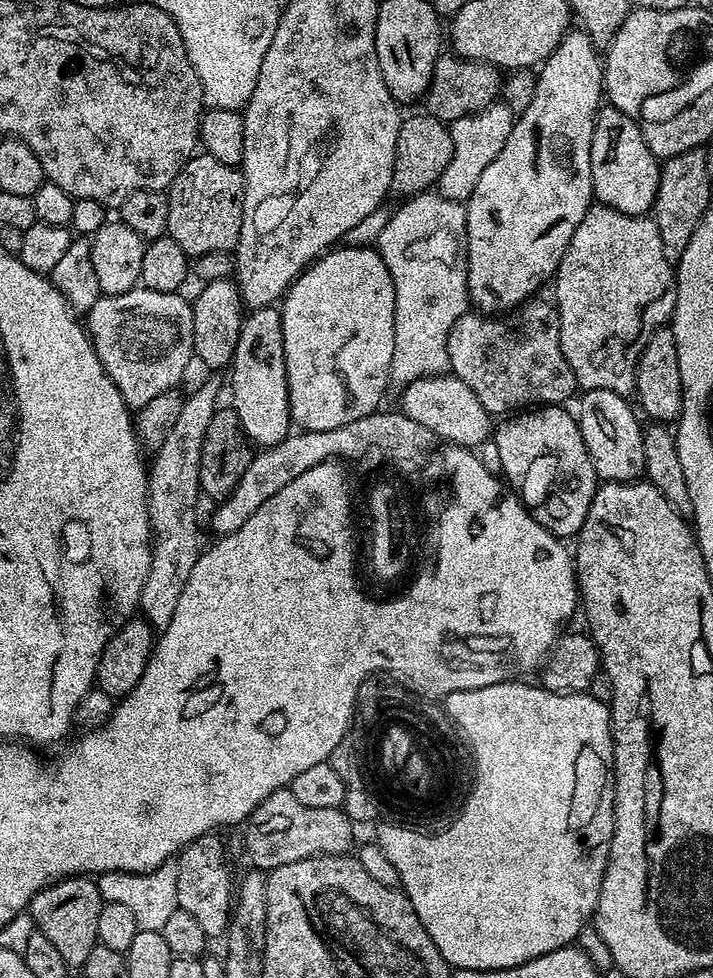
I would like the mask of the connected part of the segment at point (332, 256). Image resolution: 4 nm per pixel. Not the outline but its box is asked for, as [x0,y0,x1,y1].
[282,246,394,432]

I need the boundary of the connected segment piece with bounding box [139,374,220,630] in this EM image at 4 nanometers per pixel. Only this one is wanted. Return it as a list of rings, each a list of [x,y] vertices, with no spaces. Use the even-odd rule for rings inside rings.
[[[212,374],[209,380],[204,380],[192,393],[187,393],[182,414],[178,414],[178,422],[166,434],[162,446],[154,450],[156,456],[150,460],[148,468],[148,517],[152,523],[152,561],[150,574],[146,574],[144,589],[140,595],[139,611],[143,619],[152,625],[153,629],[163,630],[174,618],[174,610],[178,607],[178,598],[182,598],[182,590],[186,582],[190,582],[190,570],[194,570],[194,562],[198,562],[202,551],[200,544],[200,524],[196,521],[196,507],[202,501],[200,490],[200,459],[202,458],[202,442],[206,438],[206,426],[210,426],[210,418],[214,418],[220,396],[219,375]]]

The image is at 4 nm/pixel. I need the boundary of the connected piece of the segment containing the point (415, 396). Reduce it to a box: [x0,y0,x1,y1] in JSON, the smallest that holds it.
[400,374,494,449]

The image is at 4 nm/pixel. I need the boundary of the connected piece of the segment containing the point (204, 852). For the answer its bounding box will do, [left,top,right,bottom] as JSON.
[175,834,234,938]

